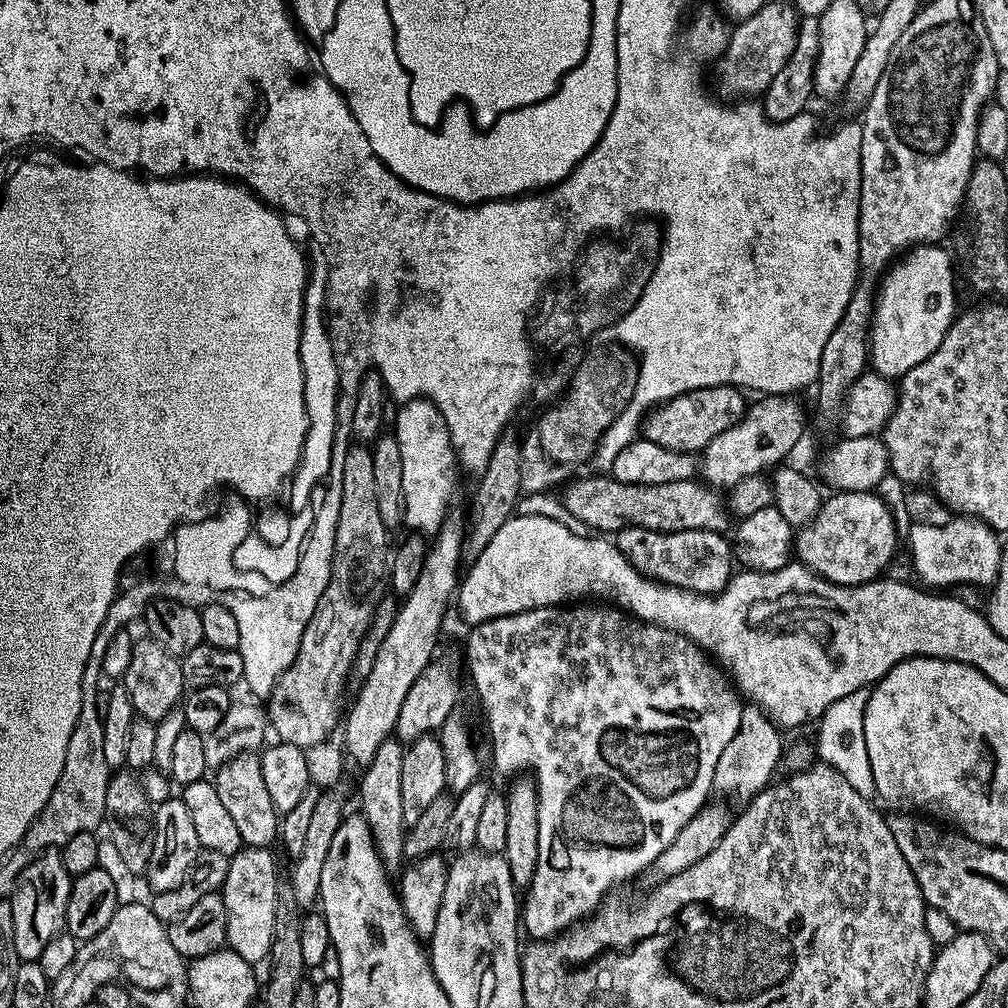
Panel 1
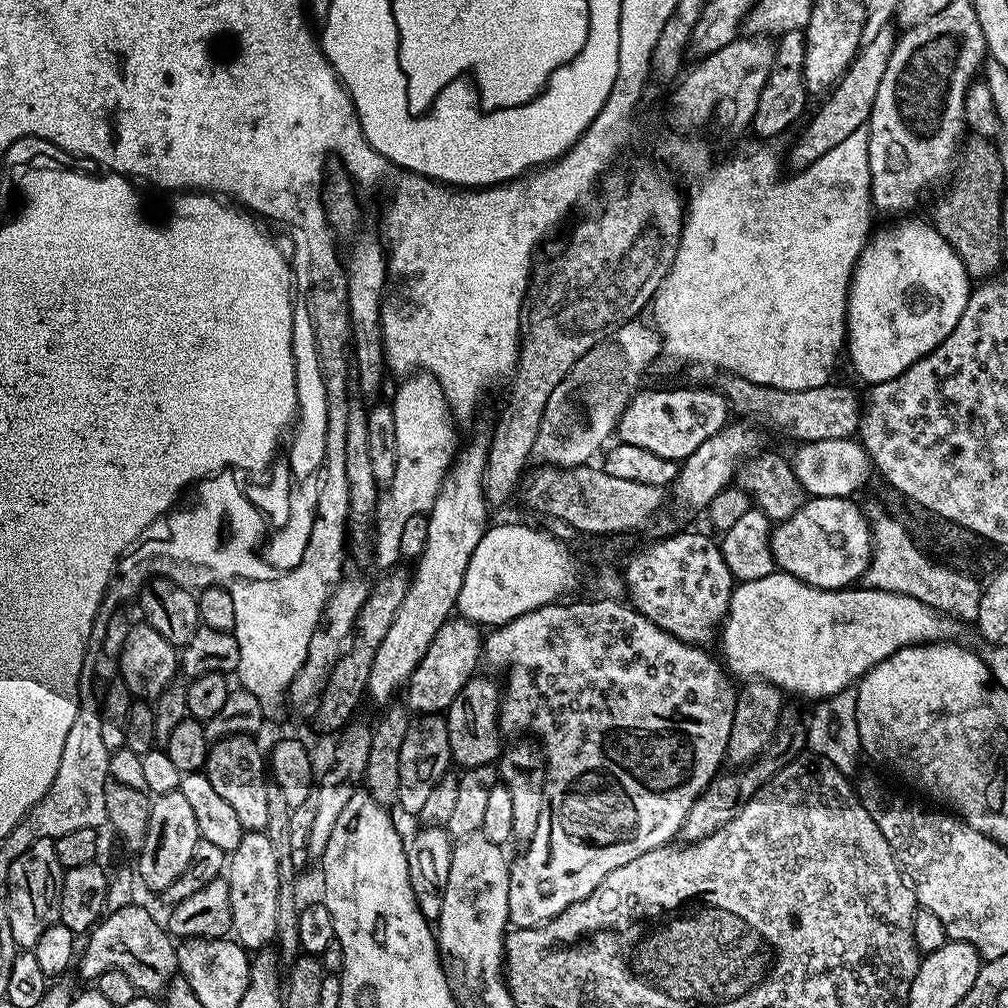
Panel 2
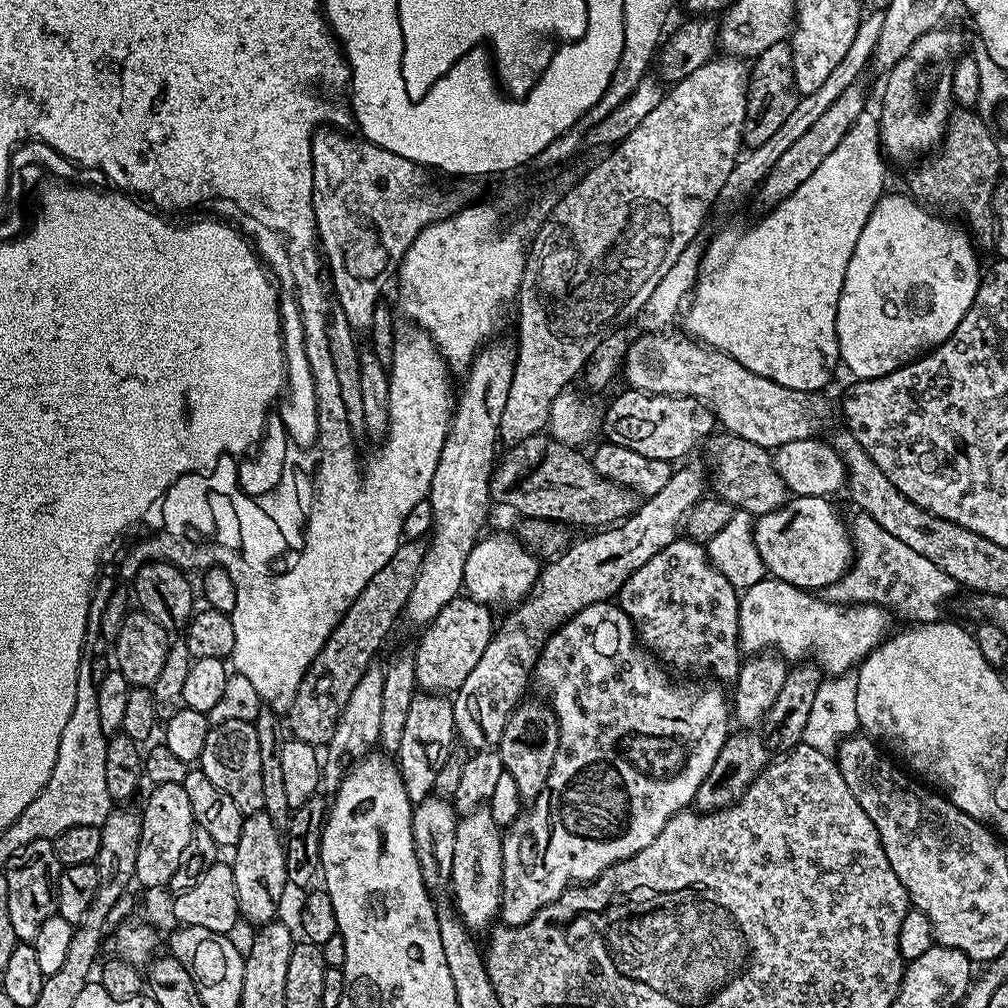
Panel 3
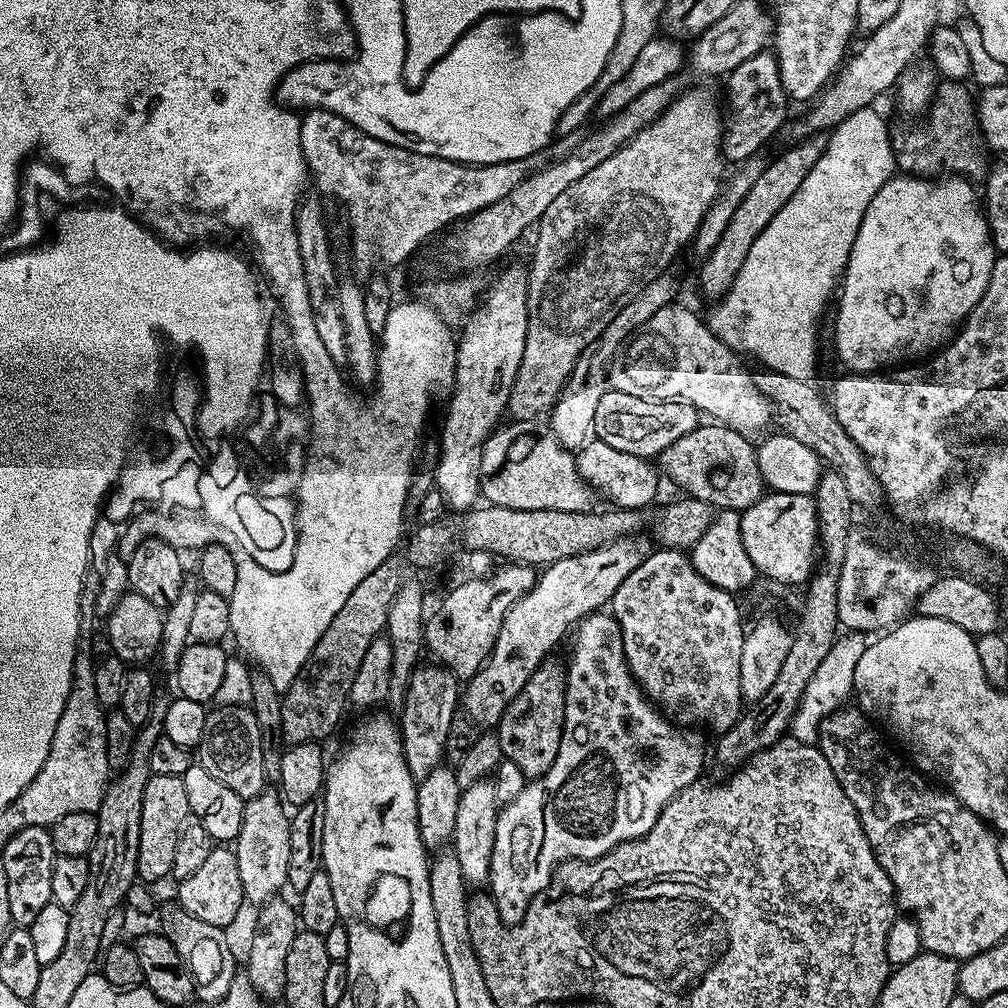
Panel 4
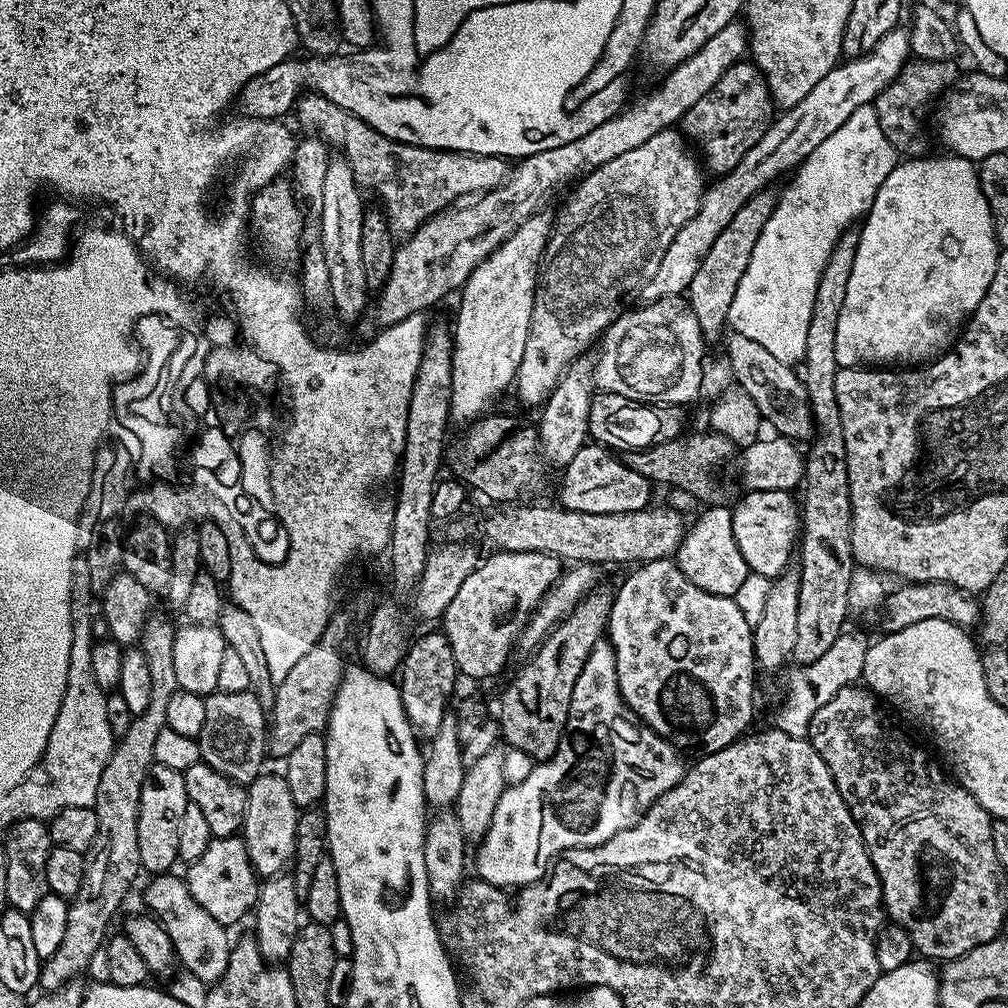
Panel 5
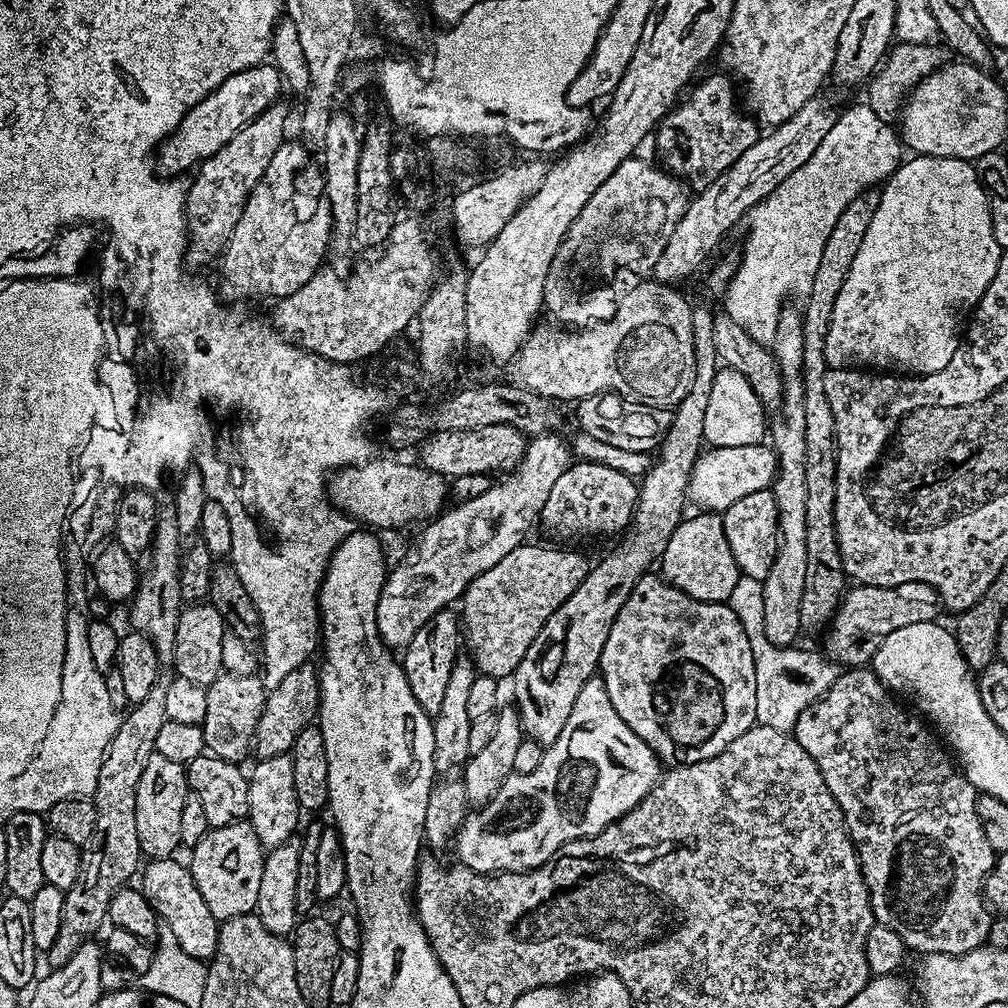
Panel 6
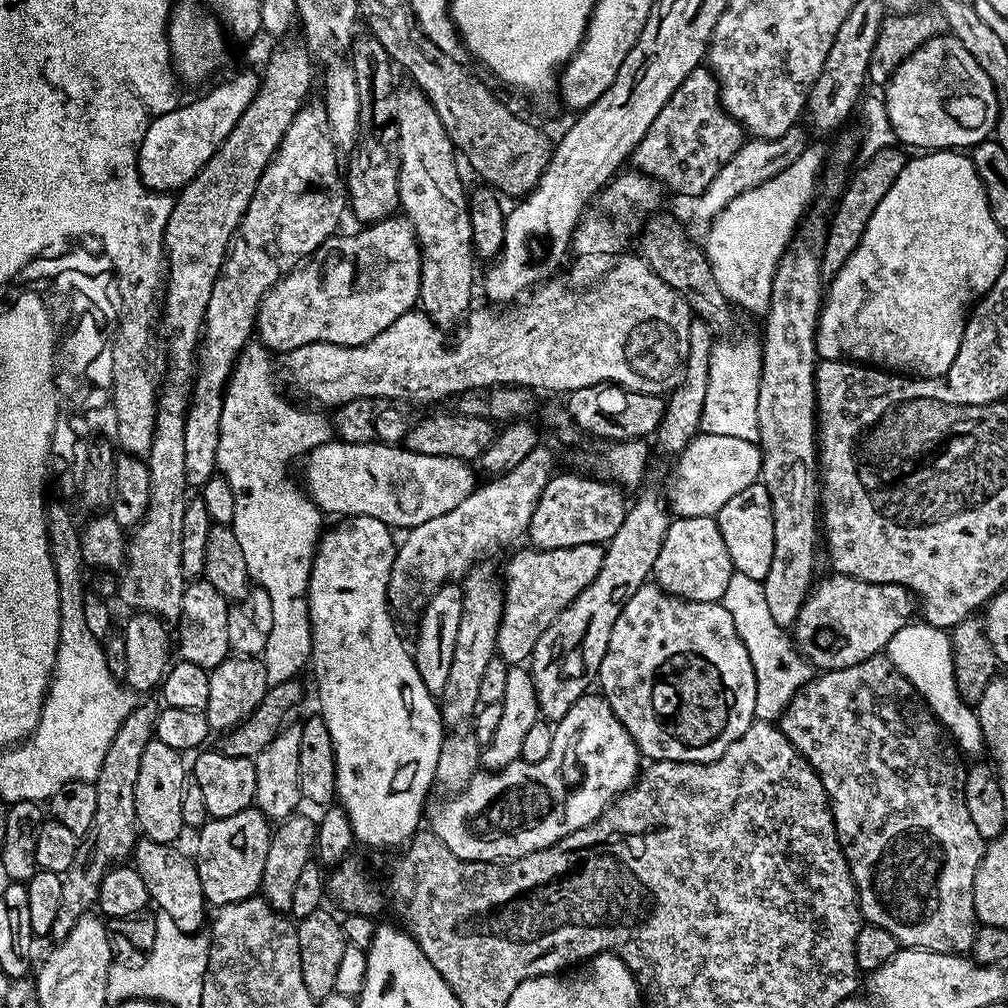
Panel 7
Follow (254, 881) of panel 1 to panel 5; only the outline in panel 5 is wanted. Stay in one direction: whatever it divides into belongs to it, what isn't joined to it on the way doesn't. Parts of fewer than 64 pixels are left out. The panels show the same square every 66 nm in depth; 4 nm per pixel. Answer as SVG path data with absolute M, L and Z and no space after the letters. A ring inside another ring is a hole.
M261 774L247 785L246 791L248 797L242 839L250 854L250 862L257 877L279 876L293 863L296 855L295 831L298 830L301 809L296 807L294 798L290 795L290 786L286 786L284 777L280 774Z

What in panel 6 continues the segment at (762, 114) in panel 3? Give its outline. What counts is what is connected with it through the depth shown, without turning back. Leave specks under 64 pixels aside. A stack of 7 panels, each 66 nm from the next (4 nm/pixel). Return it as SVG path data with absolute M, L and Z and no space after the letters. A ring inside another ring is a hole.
M724 75L708 76L701 84L693 83L692 93L669 107L654 129L656 152L661 156L663 167L673 176L686 178L687 187L692 190L710 186L718 174L730 170L730 166L734 166L762 135L761 125L738 103L738 88L733 77Z

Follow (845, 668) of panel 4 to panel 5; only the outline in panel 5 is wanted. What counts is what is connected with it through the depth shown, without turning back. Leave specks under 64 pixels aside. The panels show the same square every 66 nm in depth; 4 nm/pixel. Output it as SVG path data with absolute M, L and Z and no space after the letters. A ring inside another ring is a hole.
M848 630L838 637L830 650L826 650L826 654L822 654L822 658L818 658L818 662L793 667L793 672L788 676L788 693L784 696L784 705L774 720L775 727L790 734L790 738L805 739L814 714L818 714L818 710L826 706L834 694L838 694L838 690L855 685L863 677L869 643L869 639L862 638L860 633Z

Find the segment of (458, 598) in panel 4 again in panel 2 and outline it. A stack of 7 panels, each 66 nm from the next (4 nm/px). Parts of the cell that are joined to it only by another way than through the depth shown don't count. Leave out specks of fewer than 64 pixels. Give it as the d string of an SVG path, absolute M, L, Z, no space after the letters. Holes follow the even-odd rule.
M449 618L442 626L442 630L438 630L438 634L434 634L434 642L430 642L430 650L426 650L426 654L422 654L422 662L418 662L418 666L410 674L410 678L406 685L406 693L408 692L406 707L409 713L443 713L454 702L454 698L460 693L462 686L466 686L466 682L472 679L474 673L477 671L476 663L479 665L481 660L481 629L477 627L477 625L473 624L471 620L463 618Z

